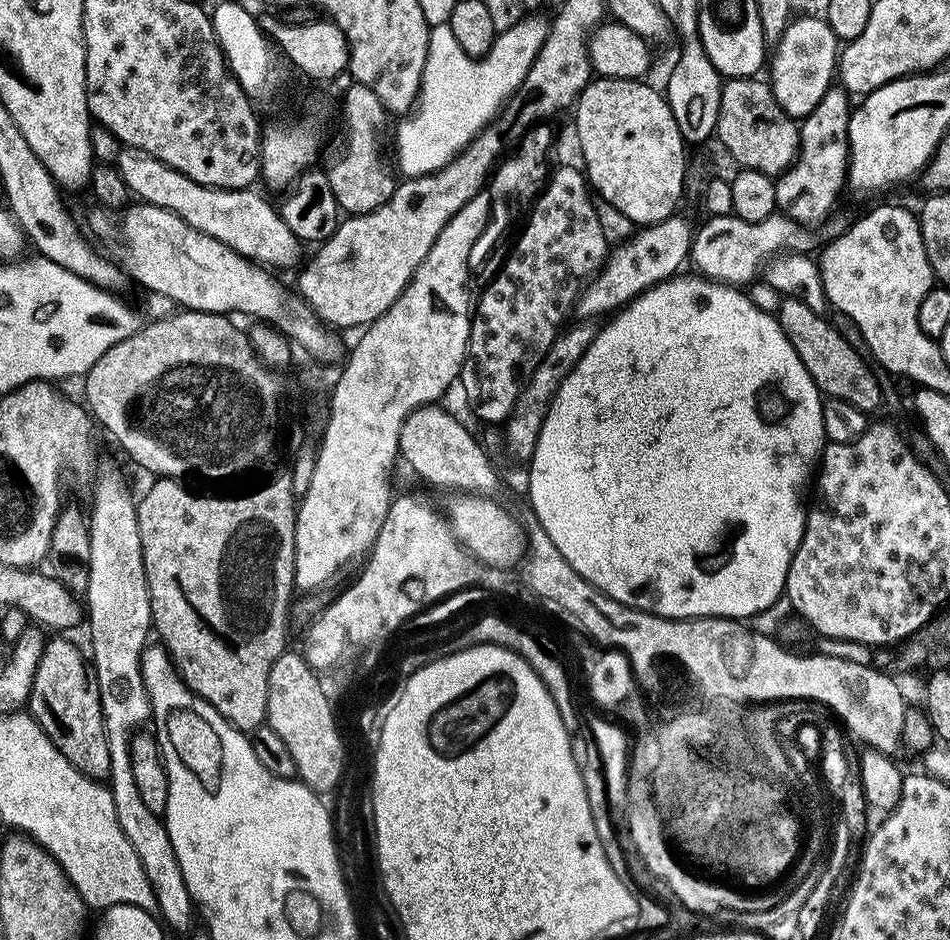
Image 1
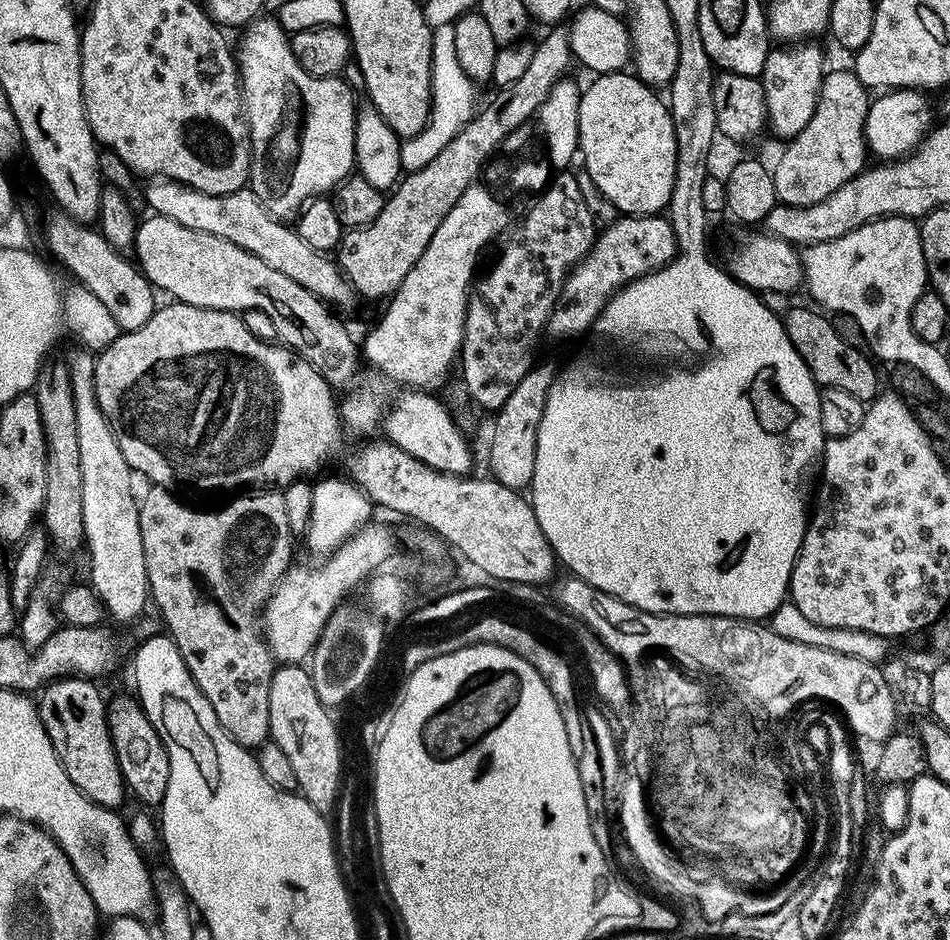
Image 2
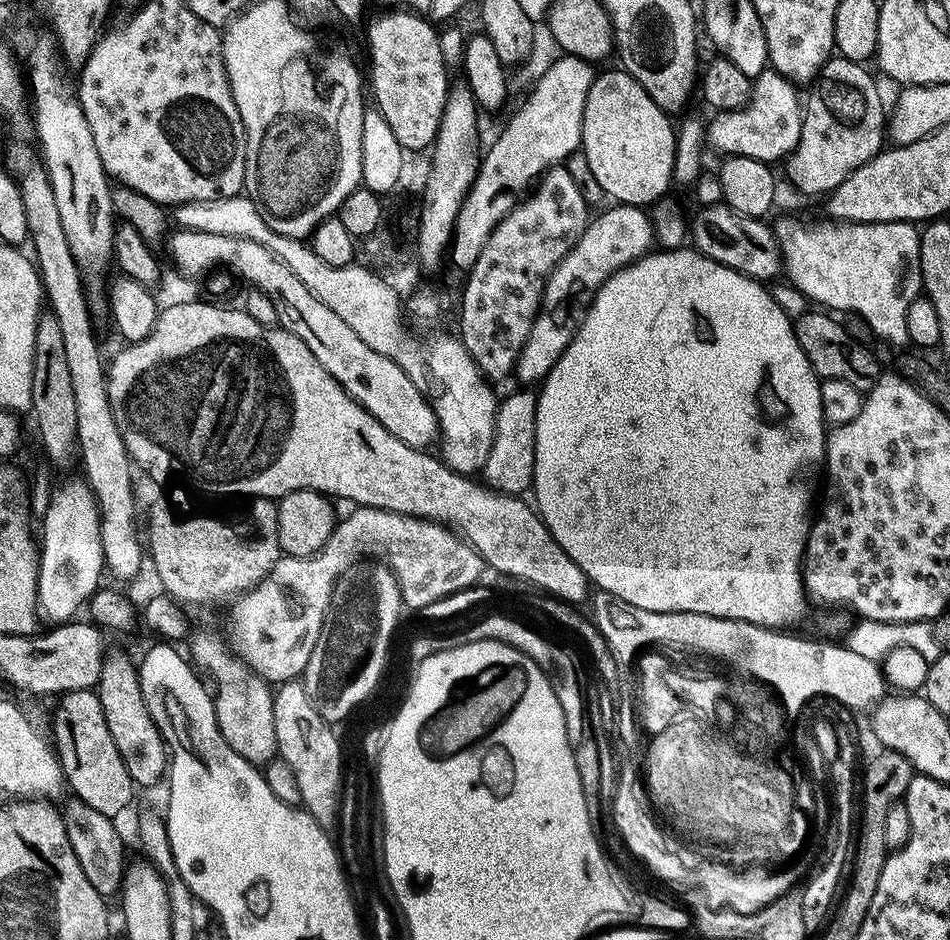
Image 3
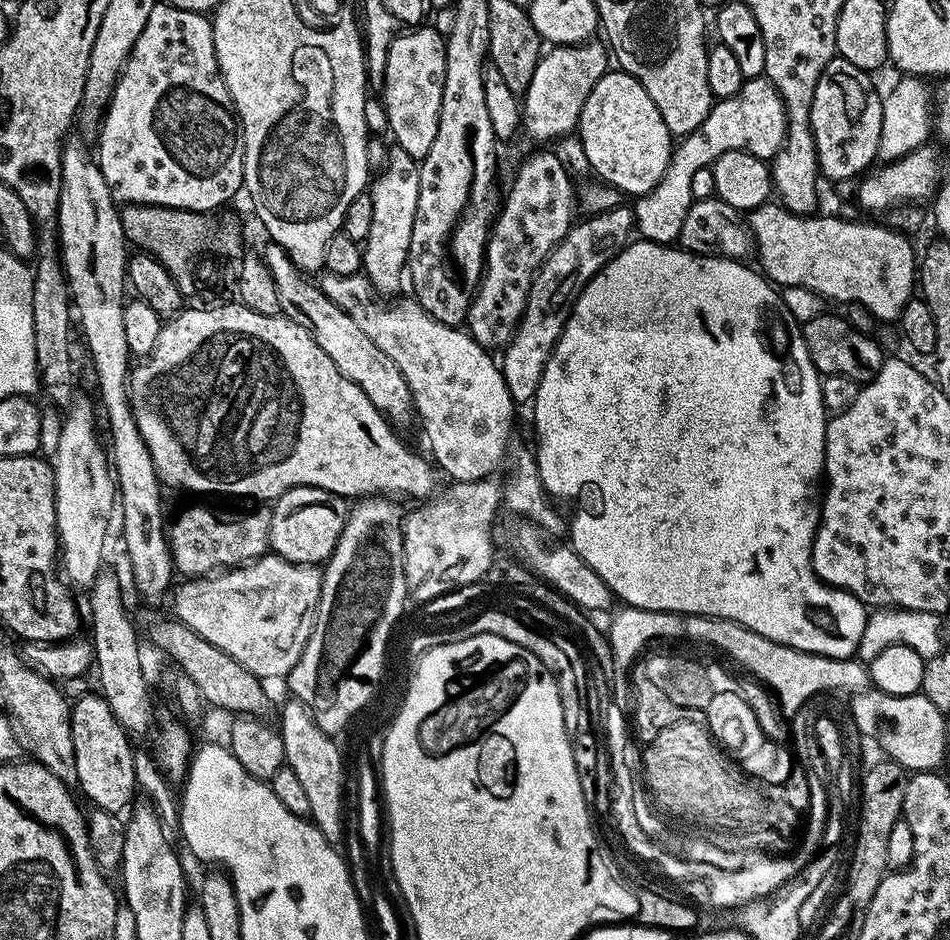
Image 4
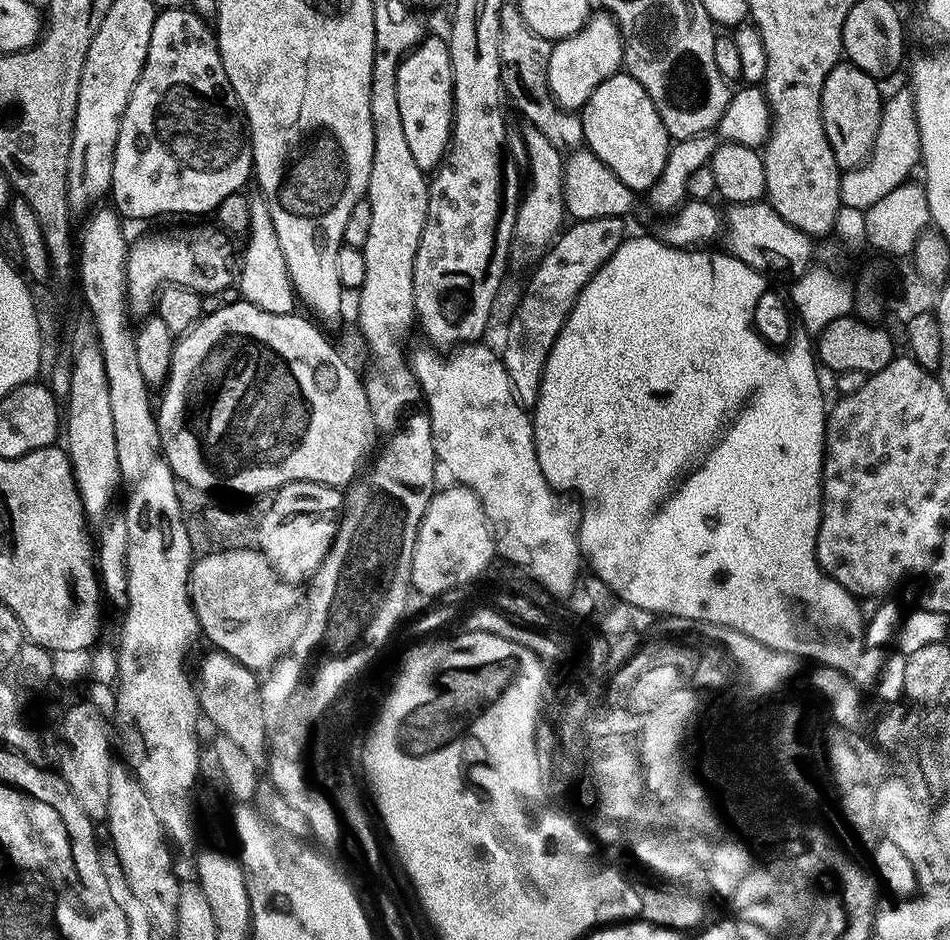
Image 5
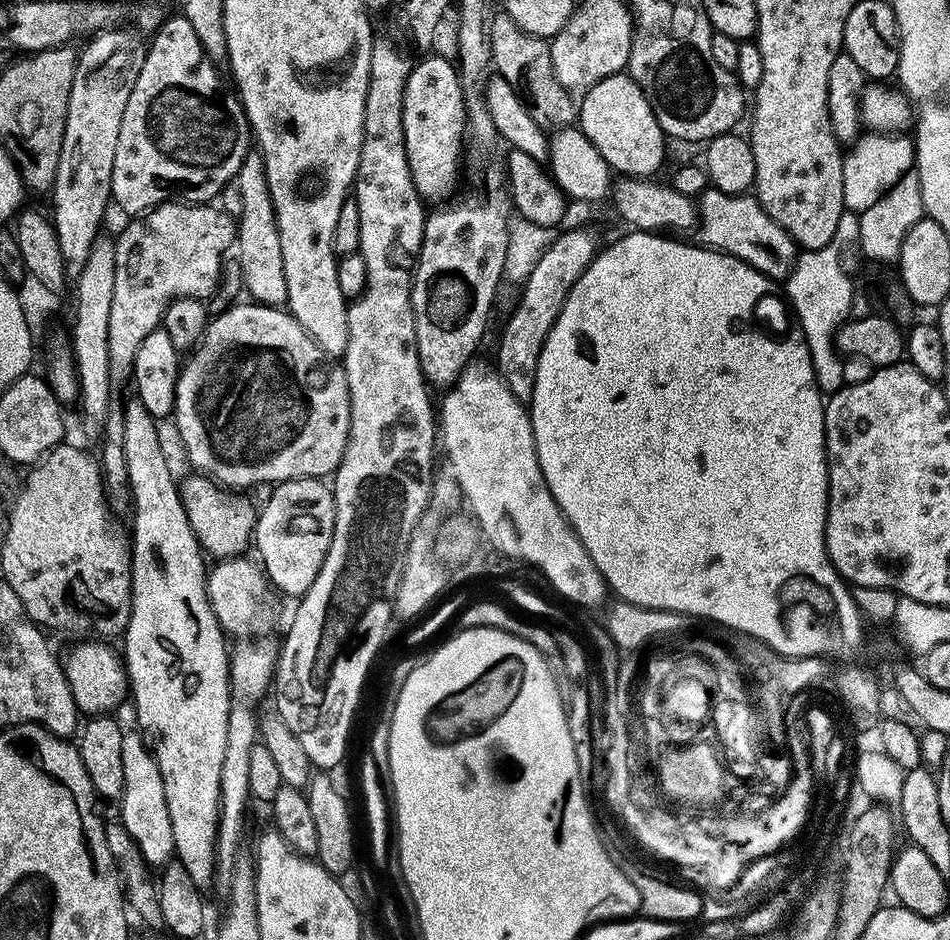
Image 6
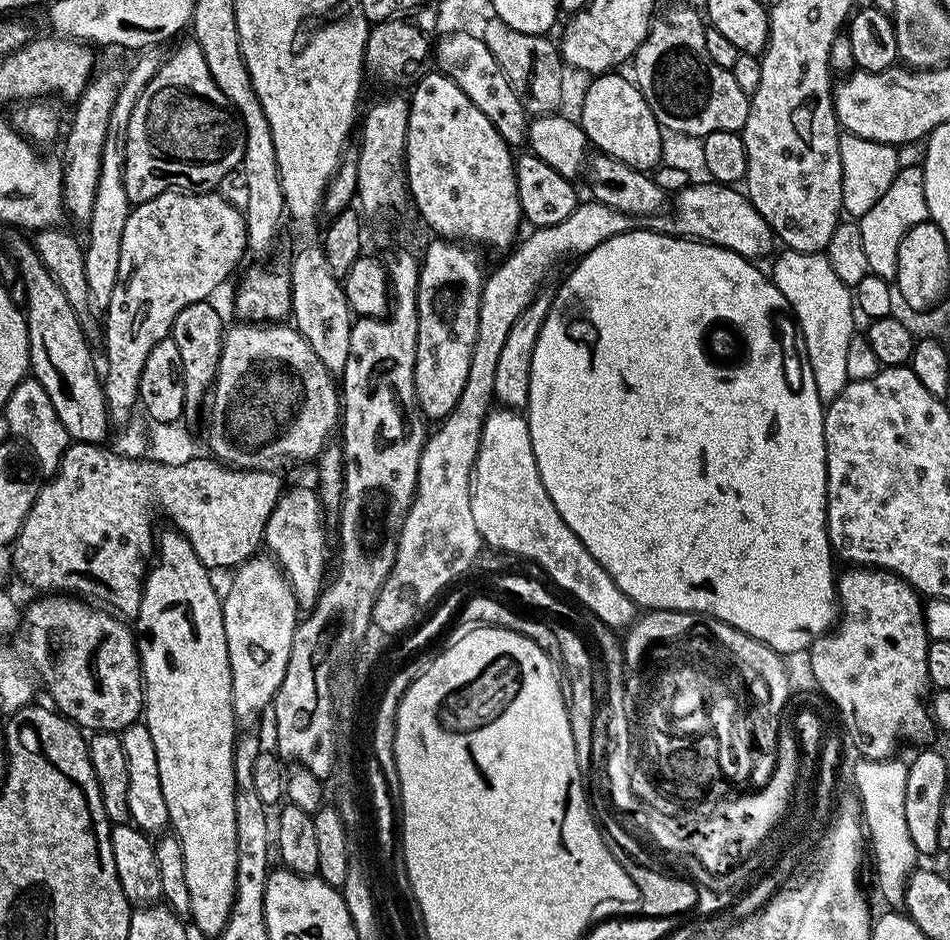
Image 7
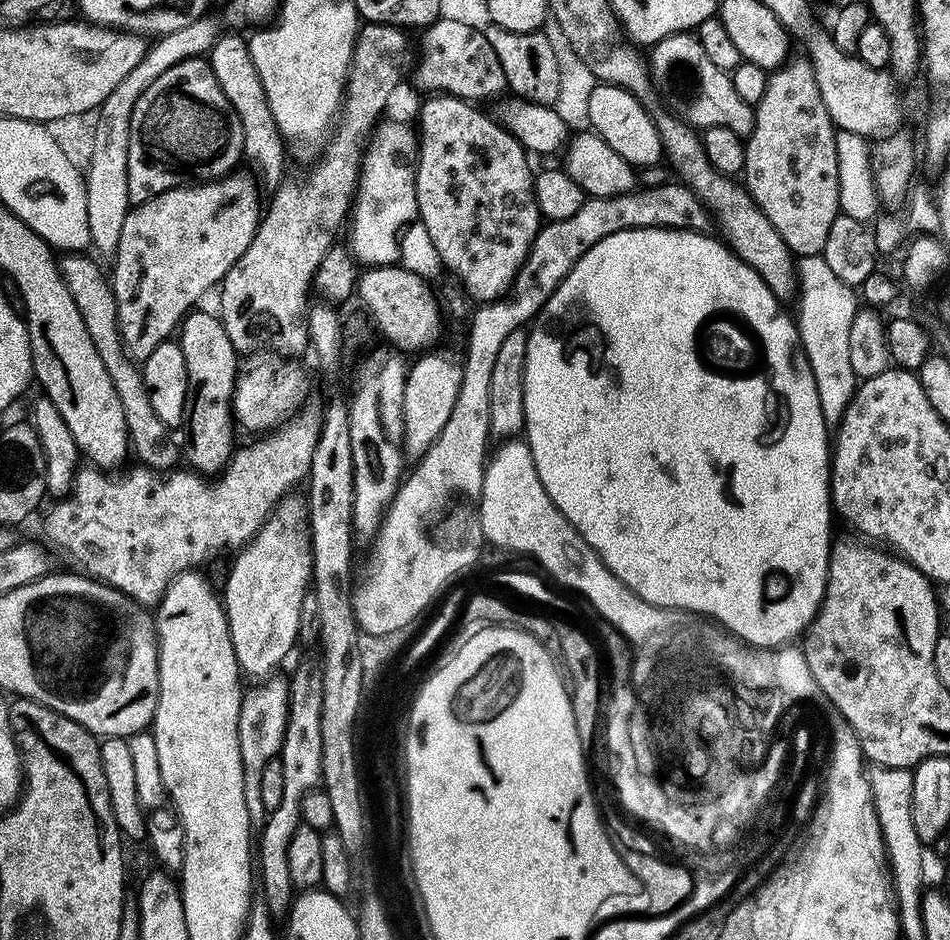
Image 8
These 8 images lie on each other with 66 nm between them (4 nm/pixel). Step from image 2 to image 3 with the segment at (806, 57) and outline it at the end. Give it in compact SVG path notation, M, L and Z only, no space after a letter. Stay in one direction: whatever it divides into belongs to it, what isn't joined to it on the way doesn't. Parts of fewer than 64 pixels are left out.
M769 66L754 77L752 86L752 95L747 104L743 108L735 108L732 112L716 112L713 120L707 121L706 124L706 144L710 149L717 148L723 154L731 154L734 156L745 156L746 158L754 158L765 162L773 162L772 160L783 161L793 150L796 149L796 143L800 137L802 130L802 96L796 93L797 85L793 81L787 80L776 71L775 68Z

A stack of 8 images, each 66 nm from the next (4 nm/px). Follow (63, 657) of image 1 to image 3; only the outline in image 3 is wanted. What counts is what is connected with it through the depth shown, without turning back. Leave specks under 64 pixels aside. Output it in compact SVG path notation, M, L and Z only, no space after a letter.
M78 689L73 692L63 693L56 701L56 713L52 716L52 734L56 738L54 740L54 749L56 755L59 757L61 770L63 772L63 779L66 781L67 787L70 789L71 795L81 799L87 806L93 807L94 810L98 810L99 813L104 814L111 818L118 817L120 811L127 806L132 800L132 791L134 791L134 785L130 774L126 770L126 762L122 762L122 754L118 754L118 746L114 746L114 738L110 738L110 726L106 726L106 714L102 714L102 702L99 695L95 691L89 689Z

